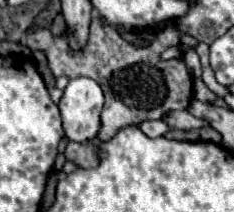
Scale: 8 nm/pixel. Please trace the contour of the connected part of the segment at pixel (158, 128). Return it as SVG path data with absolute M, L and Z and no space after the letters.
M143 121L143 123L139 125L139 129L141 129L145 135L149 135L149 137L161 137L161 135L167 133L169 127L167 127L163 121Z

